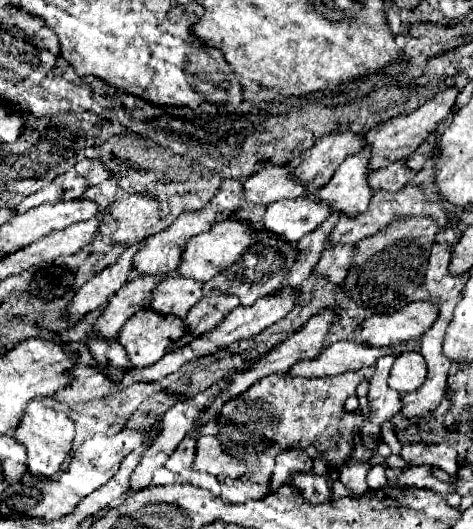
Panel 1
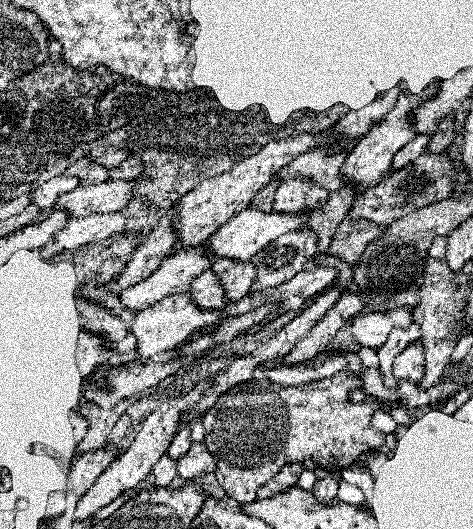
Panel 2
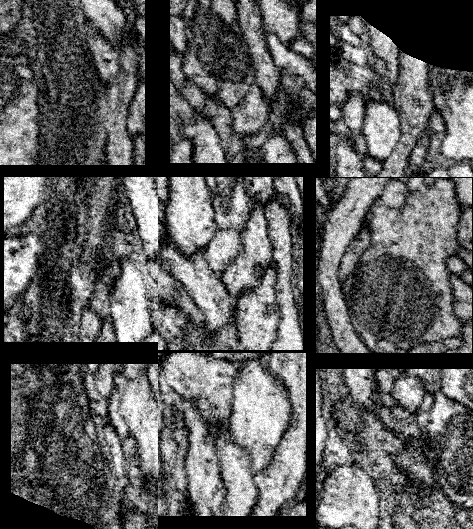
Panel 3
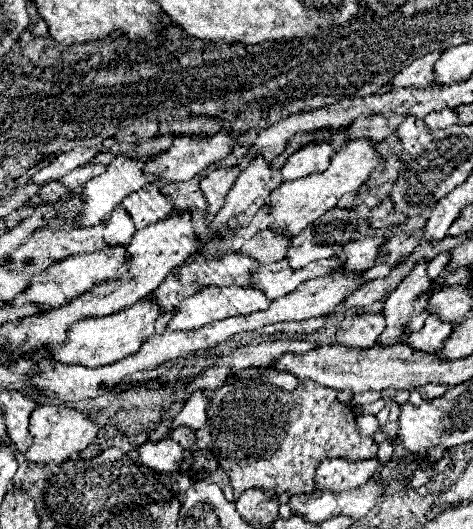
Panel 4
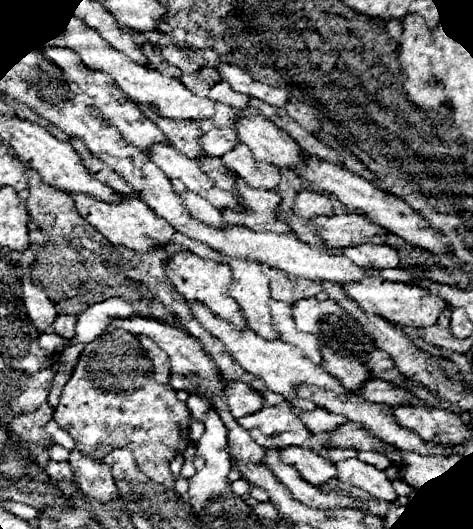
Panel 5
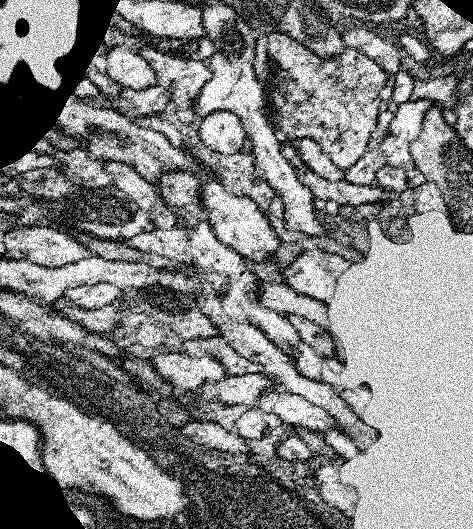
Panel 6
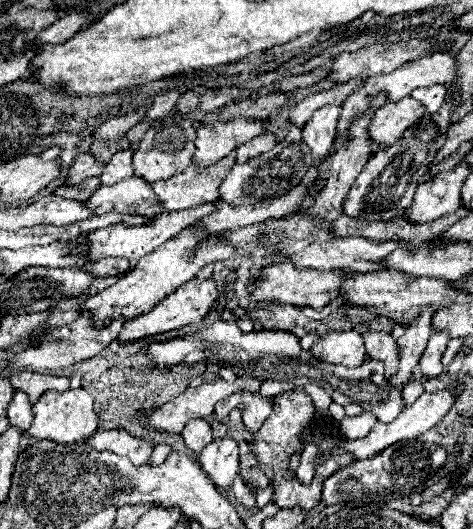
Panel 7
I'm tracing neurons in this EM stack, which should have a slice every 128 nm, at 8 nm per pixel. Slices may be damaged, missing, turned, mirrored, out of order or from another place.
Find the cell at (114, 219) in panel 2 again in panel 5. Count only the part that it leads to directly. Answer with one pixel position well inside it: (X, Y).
(259, 176)

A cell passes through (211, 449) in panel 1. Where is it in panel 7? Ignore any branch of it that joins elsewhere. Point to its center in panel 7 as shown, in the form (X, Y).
(118, 441)

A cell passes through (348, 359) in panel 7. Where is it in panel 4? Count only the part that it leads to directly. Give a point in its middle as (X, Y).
(360, 331)

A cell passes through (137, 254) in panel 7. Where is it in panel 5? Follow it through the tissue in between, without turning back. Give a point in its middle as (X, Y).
(116, 109)

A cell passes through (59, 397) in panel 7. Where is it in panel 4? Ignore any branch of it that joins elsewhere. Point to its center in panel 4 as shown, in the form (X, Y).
(59, 432)

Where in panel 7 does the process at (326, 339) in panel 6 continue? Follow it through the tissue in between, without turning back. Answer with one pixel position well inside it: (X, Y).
(109, 267)

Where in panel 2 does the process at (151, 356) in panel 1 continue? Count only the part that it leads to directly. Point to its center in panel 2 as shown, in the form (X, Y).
(167, 324)

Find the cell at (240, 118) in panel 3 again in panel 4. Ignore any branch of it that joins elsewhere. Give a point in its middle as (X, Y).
(385, 216)

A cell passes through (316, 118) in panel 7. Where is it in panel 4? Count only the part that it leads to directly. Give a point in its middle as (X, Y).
(315, 157)

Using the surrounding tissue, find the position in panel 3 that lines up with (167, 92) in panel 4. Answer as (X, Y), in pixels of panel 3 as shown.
(55, 271)

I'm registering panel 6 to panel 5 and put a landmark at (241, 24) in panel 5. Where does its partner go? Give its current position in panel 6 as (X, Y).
(264, 503)

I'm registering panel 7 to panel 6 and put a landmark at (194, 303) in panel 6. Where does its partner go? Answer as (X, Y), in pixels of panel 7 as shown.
(238, 207)

